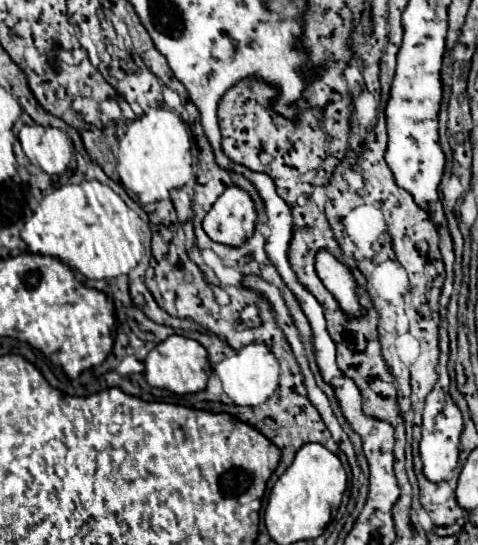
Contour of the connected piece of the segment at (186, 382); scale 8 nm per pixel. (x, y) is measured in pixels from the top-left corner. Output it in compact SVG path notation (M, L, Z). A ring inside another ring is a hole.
M178 334L170 336L164 342L160 342L158 346L154 346L150 350L150 354L146 356L144 366L146 366L144 376L146 376L150 386L166 388L174 394L192 394L192 392L204 390L208 376L212 372L206 348L200 342L186 338L186 336L178 336Z

